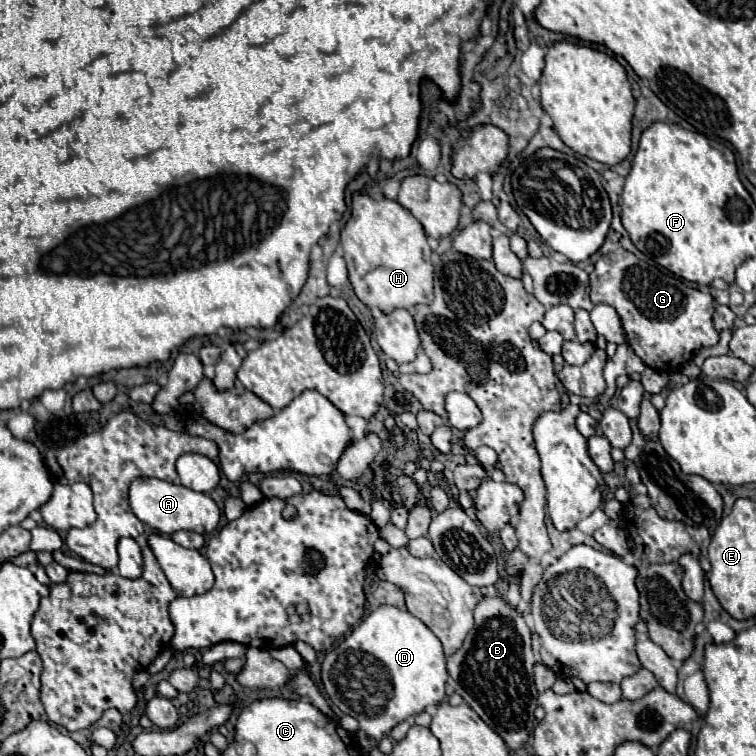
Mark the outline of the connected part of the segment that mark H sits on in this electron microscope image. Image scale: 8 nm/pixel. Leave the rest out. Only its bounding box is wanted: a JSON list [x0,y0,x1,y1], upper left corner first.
[341,192,433,312]

